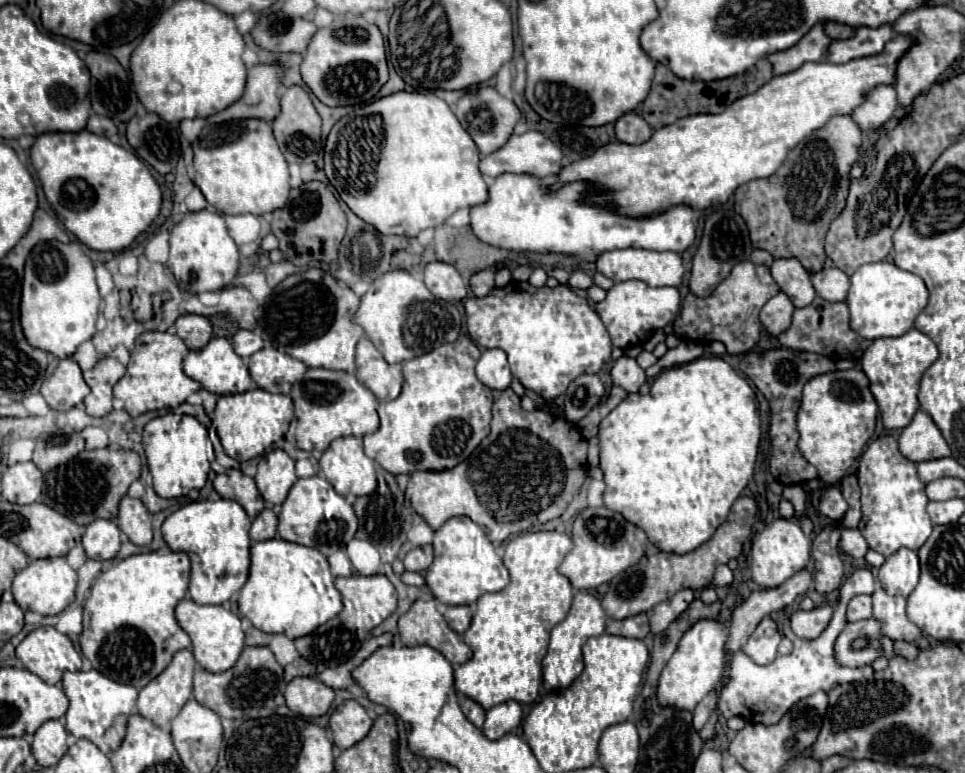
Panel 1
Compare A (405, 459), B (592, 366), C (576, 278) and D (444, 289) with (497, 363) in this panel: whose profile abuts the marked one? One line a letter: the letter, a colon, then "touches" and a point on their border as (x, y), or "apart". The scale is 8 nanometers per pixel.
A: touches (476, 373)
B: touches (506, 356)
C: apart
D: apart

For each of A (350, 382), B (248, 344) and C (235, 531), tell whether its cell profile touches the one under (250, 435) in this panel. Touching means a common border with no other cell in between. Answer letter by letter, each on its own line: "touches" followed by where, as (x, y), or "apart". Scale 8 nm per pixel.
A: touches (293, 404)
B: apart
C: apart

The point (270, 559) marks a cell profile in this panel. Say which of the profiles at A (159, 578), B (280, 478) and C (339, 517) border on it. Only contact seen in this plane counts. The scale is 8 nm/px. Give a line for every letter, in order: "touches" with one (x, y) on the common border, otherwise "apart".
A: apart
B: apart
C: touches (302, 544)

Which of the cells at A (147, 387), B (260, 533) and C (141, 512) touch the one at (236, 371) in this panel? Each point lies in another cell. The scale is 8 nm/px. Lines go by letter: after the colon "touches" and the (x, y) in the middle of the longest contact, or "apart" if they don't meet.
A: touches (186, 374)
B: apart
C: apart

